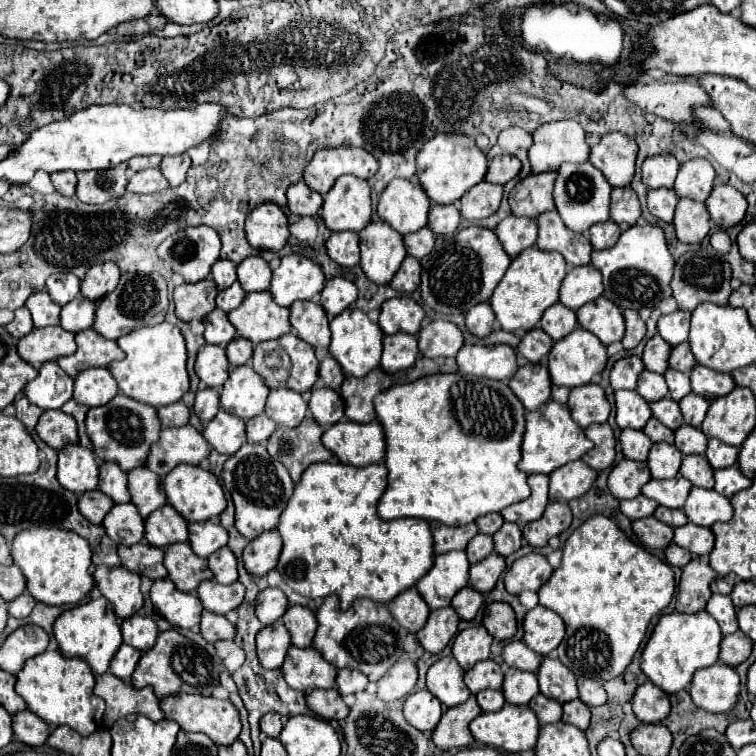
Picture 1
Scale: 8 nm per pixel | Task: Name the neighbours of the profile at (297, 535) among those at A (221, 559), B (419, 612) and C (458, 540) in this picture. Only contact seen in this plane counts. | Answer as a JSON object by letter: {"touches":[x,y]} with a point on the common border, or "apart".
{"A":"apart","B":{"touches":[400,592]},"C":{"touches":[432,539]}}

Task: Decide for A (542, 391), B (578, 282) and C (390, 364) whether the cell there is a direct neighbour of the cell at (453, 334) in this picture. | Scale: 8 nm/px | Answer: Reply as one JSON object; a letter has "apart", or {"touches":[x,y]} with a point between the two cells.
{"A":"apart","B":"apart","C":{"touches":[417,344]}}

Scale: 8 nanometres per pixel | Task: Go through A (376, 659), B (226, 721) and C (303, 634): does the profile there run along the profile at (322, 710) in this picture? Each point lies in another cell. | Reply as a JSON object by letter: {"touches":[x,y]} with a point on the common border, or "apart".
{"A":"apart","B":"apart","C":"apart"}

